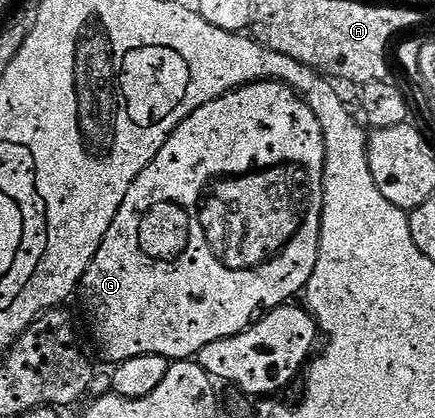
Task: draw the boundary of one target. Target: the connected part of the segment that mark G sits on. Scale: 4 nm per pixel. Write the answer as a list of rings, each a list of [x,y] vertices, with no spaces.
[[[259,80],[256,84],[246,84],[244,88],[234,88],[232,92],[226,92],[221,98],[217,98],[213,102],[205,102],[205,106],[193,110],[193,114],[189,114],[189,118],[185,118],[185,122],[181,122],[167,135],[165,146],[161,146],[157,158],[153,158],[153,162],[149,166],[145,166],[145,170],[141,170],[137,182],[133,182],[133,186],[129,186],[129,194],[125,194],[125,202],[121,202],[121,206],[117,210],[117,218],[113,218],[113,226],[109,226],[109,234],[105,234],[105,238],[93,258],[93,262],[89,262],[89,270],[85,270],[83,275],[81,281],[83,308],[87,311],[88,318],[91,319],[91,332],[95,335],[96,342],[99,343],[99,352],[108,360],[108,365],[114,366],[125,362],[129,358],[141,358],[145,354],[157,354],[172,362],[198,357],[199,352],[205,350],[205,346],[209,346],[209,342],[217,342],[221,338],[236,336],[238,332],[244,332],[245,329],[250,328],[256,317],[264,310],[278,308],[294,301],[291,299],[298,292],[300,295],[306,289],[309,278],[313,274],[313,266],[317,266],[319,235],[321,234],[321,214],[323,213],[324,170],[325,134],[321,134],[321,122],[317,122],[317,114],[313,114],[313,110],[309,110],[306,99],[300,96],[298,92],[294,92],[288,84],[282,84],[276,80]]]

